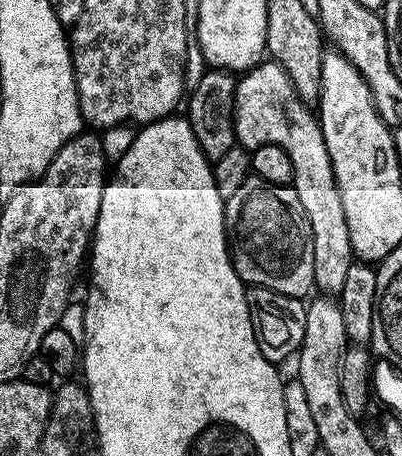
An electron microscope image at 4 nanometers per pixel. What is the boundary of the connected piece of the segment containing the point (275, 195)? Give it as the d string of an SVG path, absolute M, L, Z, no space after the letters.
M247 175L226 202L226 231L232 238L230 259L238 278L247 286L271 289L299 299L311 296L312 227L293 185L277 185Z

